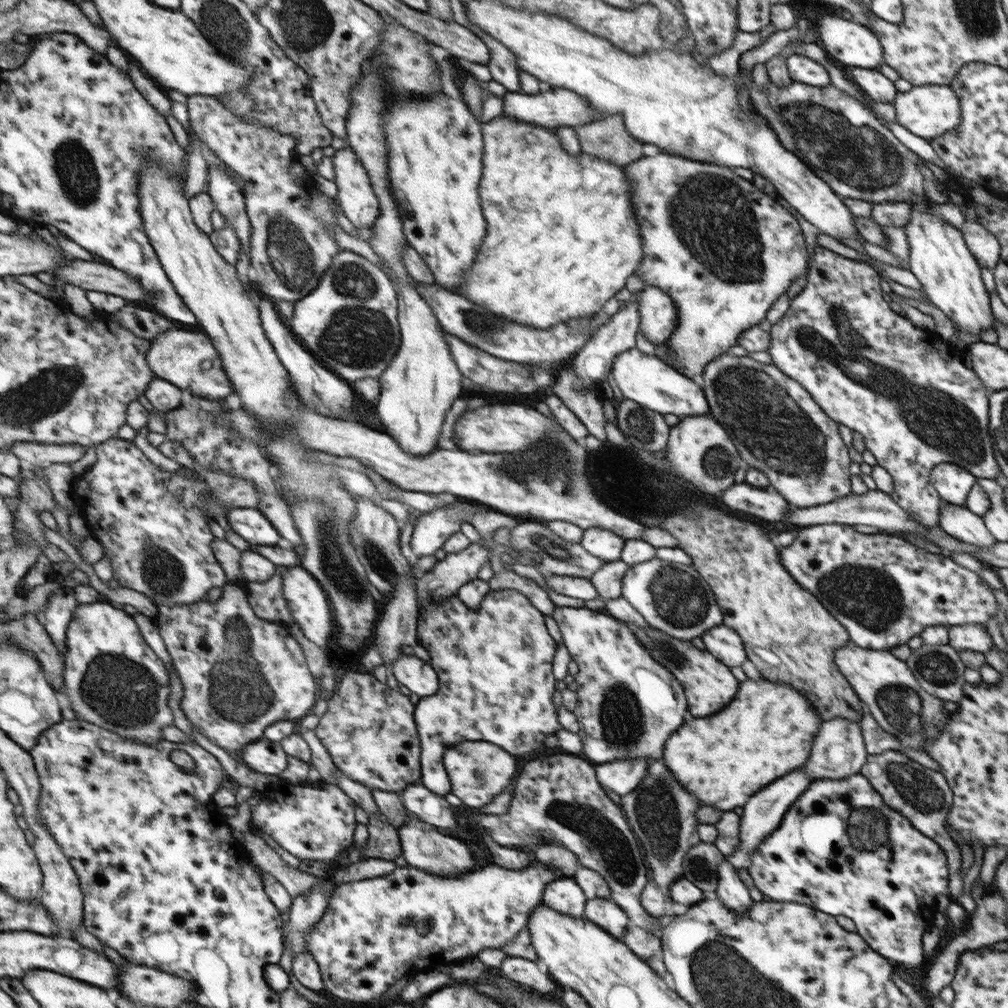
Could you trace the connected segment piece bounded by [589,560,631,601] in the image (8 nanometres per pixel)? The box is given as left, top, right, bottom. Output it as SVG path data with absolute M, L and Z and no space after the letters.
M622 560L605 563L589 580L596 587L598 596L606 601L621 596L624 576L629 572L630 565Z

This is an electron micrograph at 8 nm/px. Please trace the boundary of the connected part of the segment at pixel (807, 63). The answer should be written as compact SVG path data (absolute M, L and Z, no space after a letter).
M795 53L790 55L787 58L787 67L792 81L819 88L831 85L826 68L822 64L806 58L806 56L796 55Z

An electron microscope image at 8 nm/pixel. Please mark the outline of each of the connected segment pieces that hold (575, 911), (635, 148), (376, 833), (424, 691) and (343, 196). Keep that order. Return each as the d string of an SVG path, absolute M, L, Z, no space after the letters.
M570 877L550 883L545 889L543 900L548 907L573 917L583 916L586 901L584 891Z
M609 115L590 124L576 126L574 130L578 133L581 153L623 167L644 157L644 152L642 151L644 143L636 139L634 135L630 135L630 132L626 129L625 120L622 115Z
M380 811L378 813L372 813L369 815L367 830L369 832L368 841L366 846L358 849L358 847L350 847L350 852L340 855L340 865L345 868L352 863L357 863L360 858L359 856L365 856L365 858L381 858L386 860L394 861L396 857L401 855L401 839L400 832L393 825L390 825L386 816Z
M416 655L398 657L389 669L399 684L419 697L431 697L438 691L438 676L432 665Z
M349 147L339 150L333 160L337 170L337 198L346 218L356 228L370 228L381 214L381 201L370 184L366 166Z

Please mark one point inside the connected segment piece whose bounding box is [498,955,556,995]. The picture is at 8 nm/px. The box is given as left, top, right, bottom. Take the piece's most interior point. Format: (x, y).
(524, 972)

